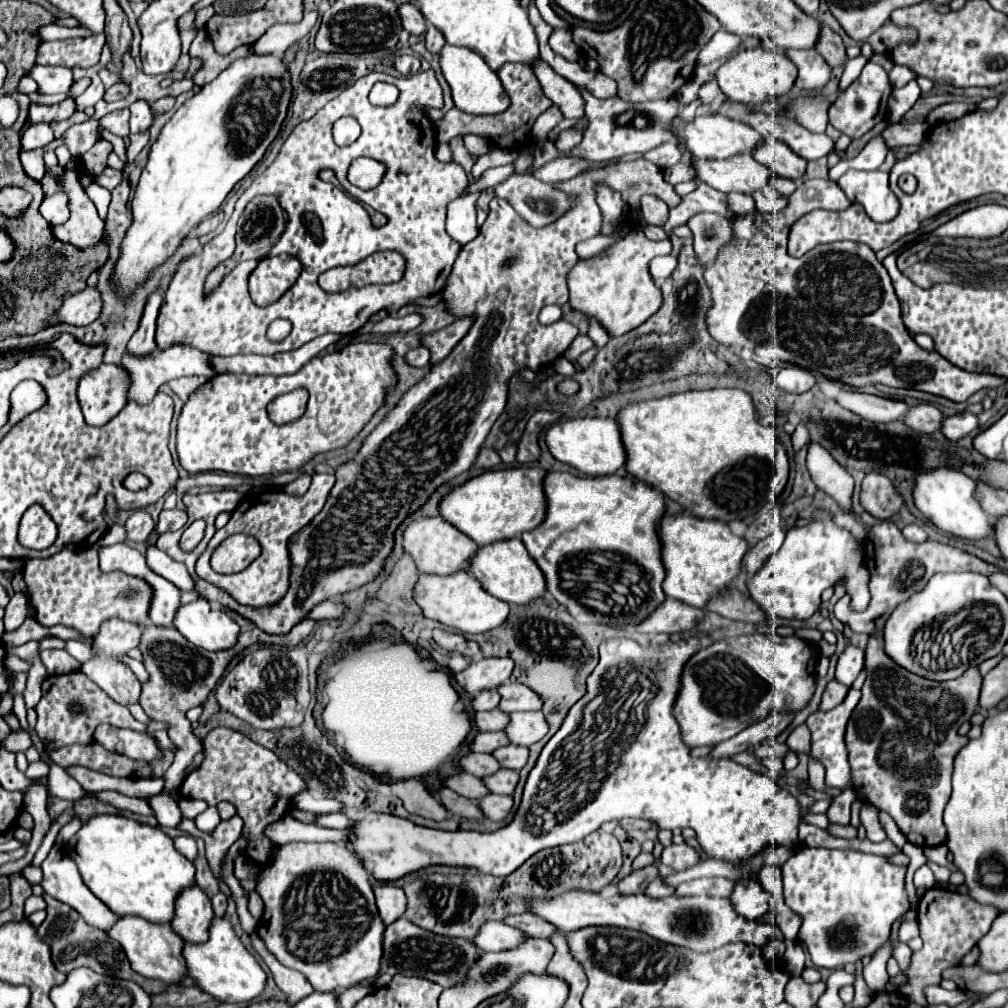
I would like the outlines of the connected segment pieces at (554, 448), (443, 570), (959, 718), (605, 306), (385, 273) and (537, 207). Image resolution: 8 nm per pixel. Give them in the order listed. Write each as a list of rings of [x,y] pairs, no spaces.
[[[577,417],[555,423],[545,433],[545,443],[549,453],[585,475],[609,475],[623,467],[625,463],[625,449],[619,437],[619,427],[615,419],[601,419],[601,417]]]
[[[417,517],[403,531],[403,549],[413,557],[421,573],[451,575],[455,571],[467,571],[469,559],[477,551],[477,543],[473,543],[465,533],[455,529],[443,517]]]
[[[871,637],[869,639],[869,645],[867,645],[867,651],[865,651],[865,669],[867,669],[867,679],[865,679],[865,685],[863,685],[863,697],[861,701],[857,703],[857,707],[853,709],[851,713],[851,719],[847,723],[847,729],[845,729],[845,745],[847,745],[847,755],[849,755],[849,767],[851,767],[851,783],[853,783],[853,789],[855,793],[859,795],[865,795],[865,801],[871,803],[873,807],[877,809],[883,809],[885,813],[889,813],[893,817],[893,821],[899,825],[899,829],[903,831],[903,835],[913,843],[913,845],[919,845],[919,847],[935,847],[935,845],[941,845],[947,841],[947,829],[943,825],[943,809],[949,801],[949,795],[951,795],[951,773],[953,773],[953,761],[955,761],[955,755],[961,751],[961,747],[967,745],[967,737],[961,737],[957,731],[961,727],[961,723],[965,723],[969,717],[973,717],[973,713],[977,711],[979,707],[979,693],[981,693],[981,673],[977,667],[969,667],[961,677],[953,679],[953,681],[929,681],[929,679],[923,679],[923,677],[917,677],[909,671],[905,671],[903,667],[897,667],[893,663],[893,659],[889,659],[883,651],[883,639],[877,639],[877,637]]]
[[[631,231],[625,239],[609,245],[603,253],[579,259],[567,273],[569,305],[577,311],[589,311],[597,315],[599,323],[605,323],[609,335],[623,335],[633,327],[639,327],[661,307],[661,291],[649,279],[647,265],[657,255],[671,253],[671,241],[649,241],[643,231]]]
[[[381,251],[365,257],[357,265],[335,267],[318,278],[326,292],[342,292],[349,287],[363,287],[371,283],[397,283],[405,273],[405,257],[397,251]]]
[[[511,175],[495,187],[495,195],[507,199],[533,227],[545,227],[571,209],[571,199],[565,191],[543,183],[533,175]]]

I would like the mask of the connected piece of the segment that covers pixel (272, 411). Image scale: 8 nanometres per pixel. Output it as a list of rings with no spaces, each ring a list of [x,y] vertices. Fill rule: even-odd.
[[[295,389],[291,393],[275,397],[267,405],[269,419],[273,423],[279,423],[279,425],[291,423],[291,421],[295,421],[295,419],[299,419],[303,415],[305,403],[307,403],[307,391],[305,389]]]

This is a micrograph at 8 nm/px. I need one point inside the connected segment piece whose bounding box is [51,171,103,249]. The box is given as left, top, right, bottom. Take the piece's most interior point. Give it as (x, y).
(84, 228)

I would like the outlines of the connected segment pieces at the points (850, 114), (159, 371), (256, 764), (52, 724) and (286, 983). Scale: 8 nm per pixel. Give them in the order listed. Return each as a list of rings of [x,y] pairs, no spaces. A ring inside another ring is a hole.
[[[869,61],[869,63],[863,67],[861,75],[859,75],[847,89],[843,89],[843,91],[837,95],[835,103],[829,107],[829,123],[831,123],[835,129],[839,129],[841,133],[845,133],[847,137],[851,137],[851,139],[863,137],[863,135],[865,135],[867,131],[871,131],[877,123],[887,119],[887,103],[889,95],[891,95],[891,89],[893,89],[893,87],[891,87],[889,79],[887,79],[887,71],[885,71],[881,65]]]
[[[173,345],[169,347],[169,351],[157,351],[157,355],[153,355],[153,359],[147,359],[147,363],[139,363],[139,359],[133,359],[131,355],[123,355],[121,367],[129,373],[131,377],[131,385],[127,389],[127,401],[135,401],[139,405],[149,405],[159,389],[159,385],[175,379],[175,377],[185,377],[185,375],[203,375],[207,379],[215,377],[217,371],[211,365],[211,353],[203,353],[195,347],[189,345]]]
[[[217,727],[201,739],[201,745],[205,755],[203,763],[185,777],[179,787],[179,795],[185,799],[201,799],[207,805],[217,805],[221,801],[233,803],[245,823],[243,837],[247,839],[247,847],[243,855],[251,863],[265,867],[277,849],[277,843],[265,835],[265,829],[287,815],[293,807],[293,797],[307,789],[305,781],[273,751],[261,747],[239,731]],[[239,803],[245,807],[239,807]]]
[[[81,671],[69,673],[69,675],[51,675],[41,685],[43,697],[37,703],[37,733],[45,747],[65,747],[73,743],[93,743],[93,731],[101,723],[127,727],[135,731],[145,731],[145,723],[139,723],[127,707],[115,703],[105,691],[101,691],[93,681],[87,679],[87,675],[81,675]],[[73,705],[79,705],[79,715],[73,713]]]
[[[257,933],[251,935],[251,945],[253,949],[259,953],[259,957],[265,961],[265,965],[271,969],[273,979],[277,983],[277,987],[287,995],[287,1003],[293,1005],[297,1003],[297,999],[303,999],[305,995],[313,993],[313,987],[309,987],[309,981],[305,979],[305,975],[301,975],[299,971],[293,971],[289,967],[283,967],[265,947],[265,943],[261,943],[261,939],[257,939]]]

